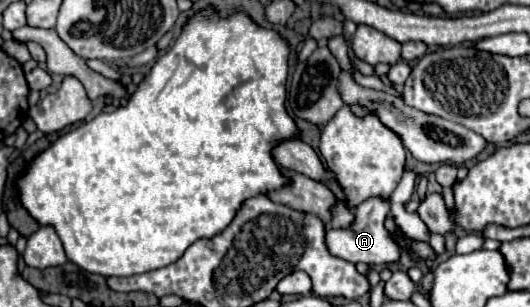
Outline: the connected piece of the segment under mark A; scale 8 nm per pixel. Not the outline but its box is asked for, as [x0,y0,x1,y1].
[326,200,402,266]

